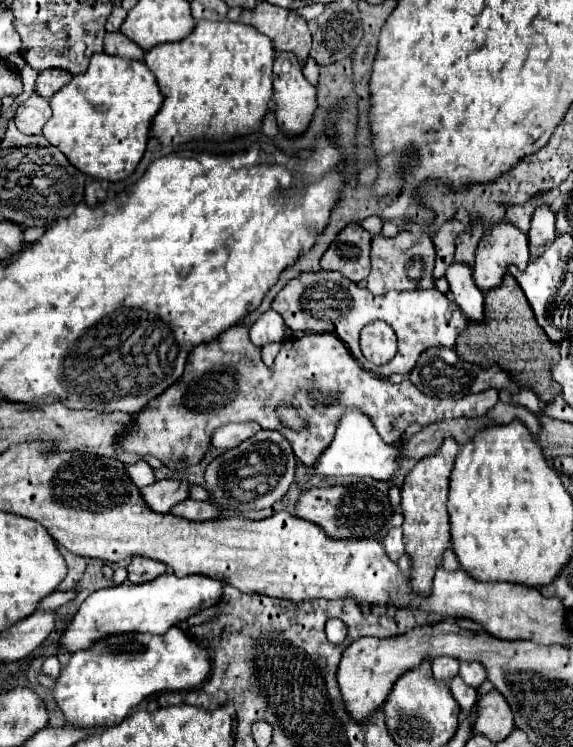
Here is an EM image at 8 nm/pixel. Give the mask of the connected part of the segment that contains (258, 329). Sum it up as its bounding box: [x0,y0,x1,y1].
[250,310,284,346]

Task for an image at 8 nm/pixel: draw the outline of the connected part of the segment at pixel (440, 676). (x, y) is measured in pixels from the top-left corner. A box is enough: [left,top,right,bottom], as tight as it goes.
[432,656,458,682]

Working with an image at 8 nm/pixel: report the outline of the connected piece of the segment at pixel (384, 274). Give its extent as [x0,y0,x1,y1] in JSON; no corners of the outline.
[368,230,436,294]

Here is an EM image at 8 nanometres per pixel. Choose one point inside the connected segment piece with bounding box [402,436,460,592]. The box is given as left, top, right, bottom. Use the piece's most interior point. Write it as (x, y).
(426, 525)

